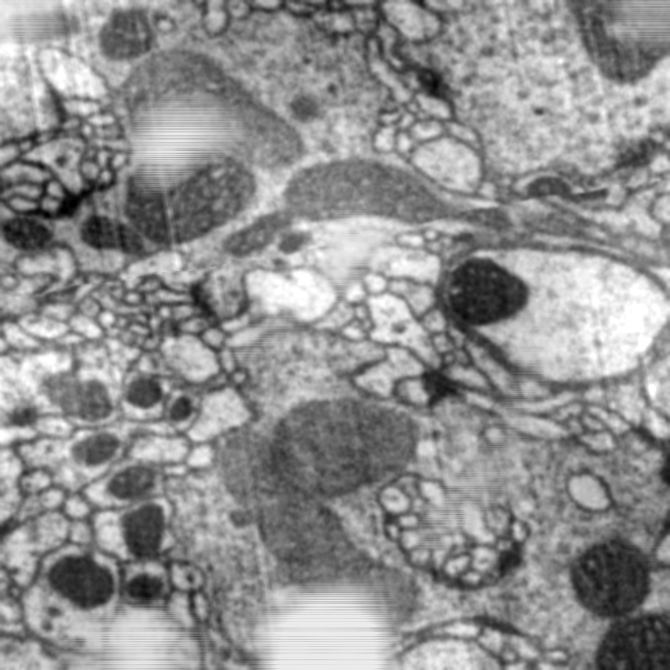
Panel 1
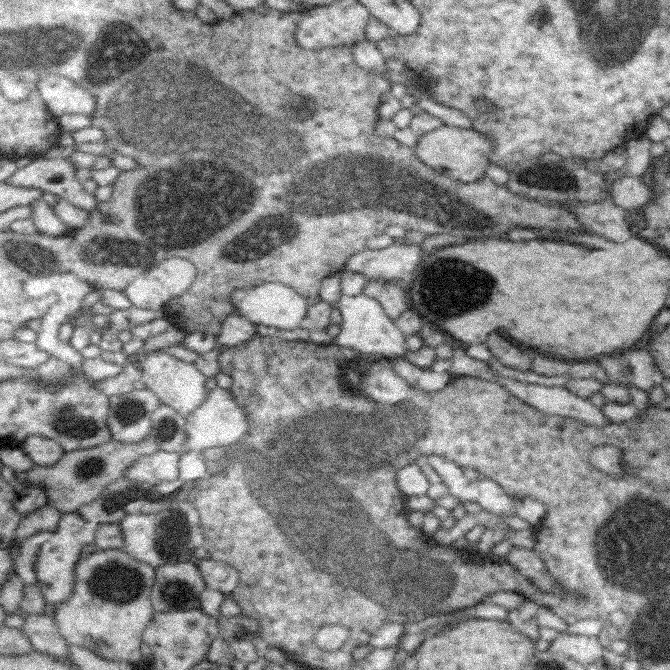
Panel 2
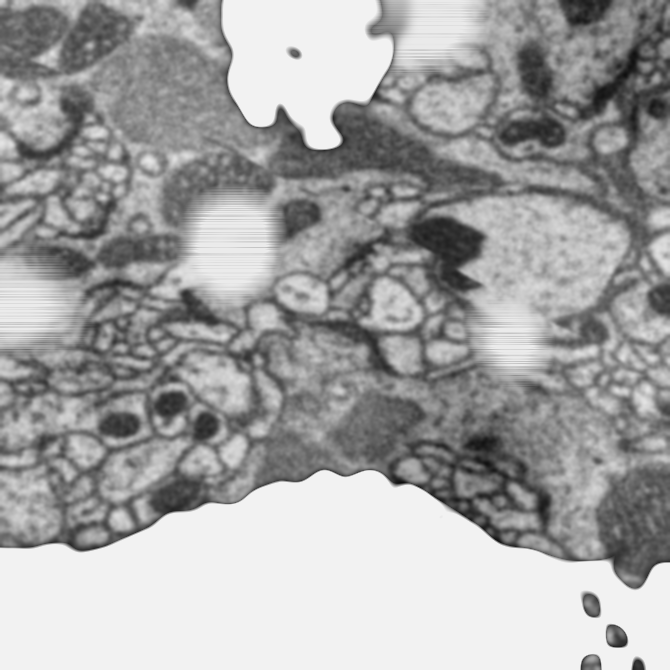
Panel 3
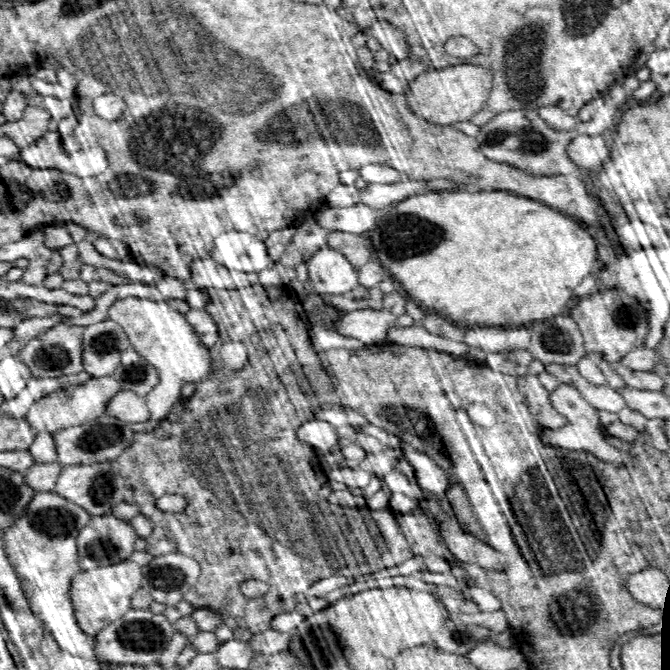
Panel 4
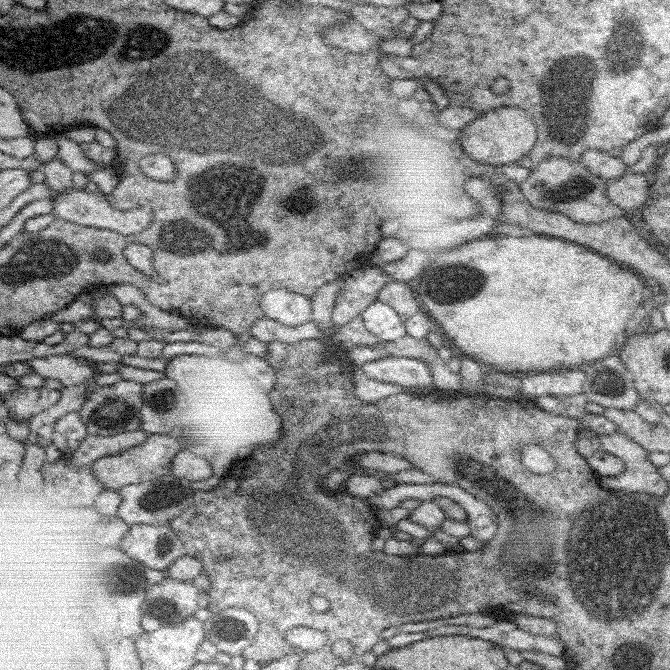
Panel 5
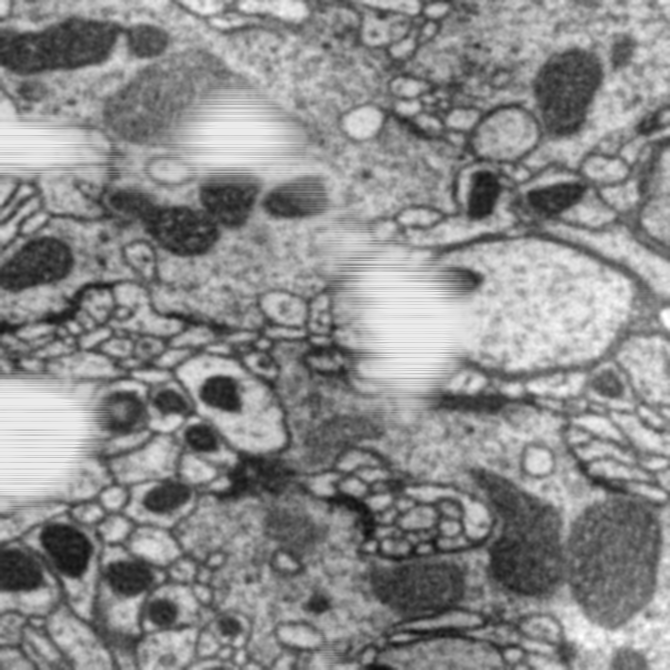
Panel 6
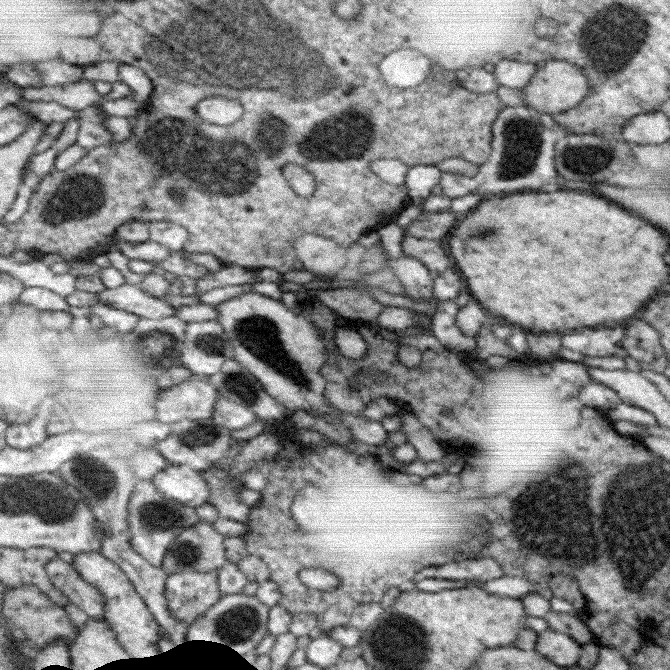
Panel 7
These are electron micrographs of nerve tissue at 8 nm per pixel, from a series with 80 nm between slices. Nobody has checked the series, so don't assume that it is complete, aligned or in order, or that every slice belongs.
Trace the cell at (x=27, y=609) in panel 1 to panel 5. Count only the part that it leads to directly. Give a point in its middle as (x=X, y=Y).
(x=114, y=615)

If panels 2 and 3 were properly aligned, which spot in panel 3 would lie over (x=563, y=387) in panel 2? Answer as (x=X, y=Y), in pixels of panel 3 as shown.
(x=562, y=369)

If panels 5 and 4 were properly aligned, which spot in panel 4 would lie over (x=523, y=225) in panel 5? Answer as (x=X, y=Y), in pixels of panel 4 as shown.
(x=476, y=181)

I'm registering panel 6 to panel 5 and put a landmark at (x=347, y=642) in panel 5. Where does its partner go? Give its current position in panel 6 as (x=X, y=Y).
(x=347, y=642)

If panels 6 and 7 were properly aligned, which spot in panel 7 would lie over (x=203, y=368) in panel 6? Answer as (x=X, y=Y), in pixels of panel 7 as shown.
(x=237, y=309)

